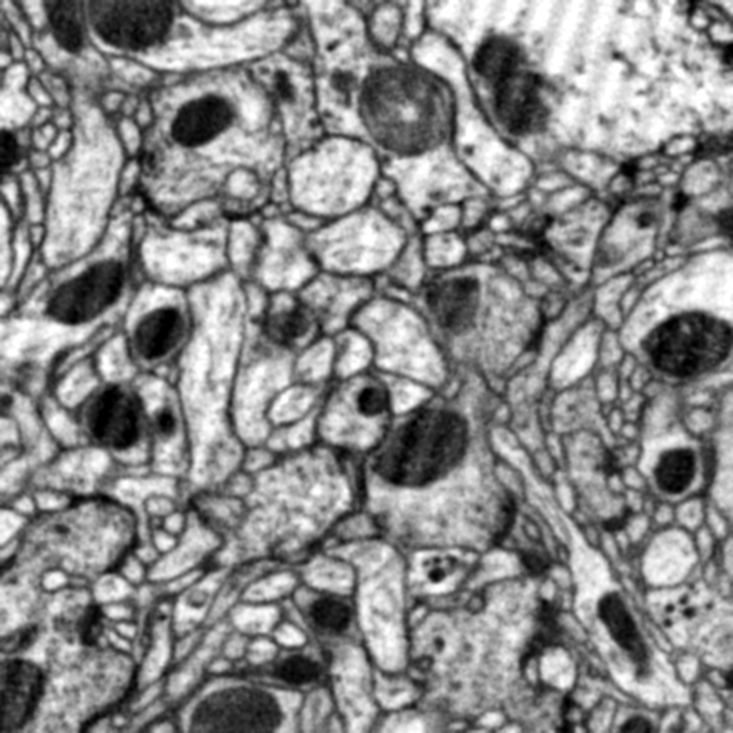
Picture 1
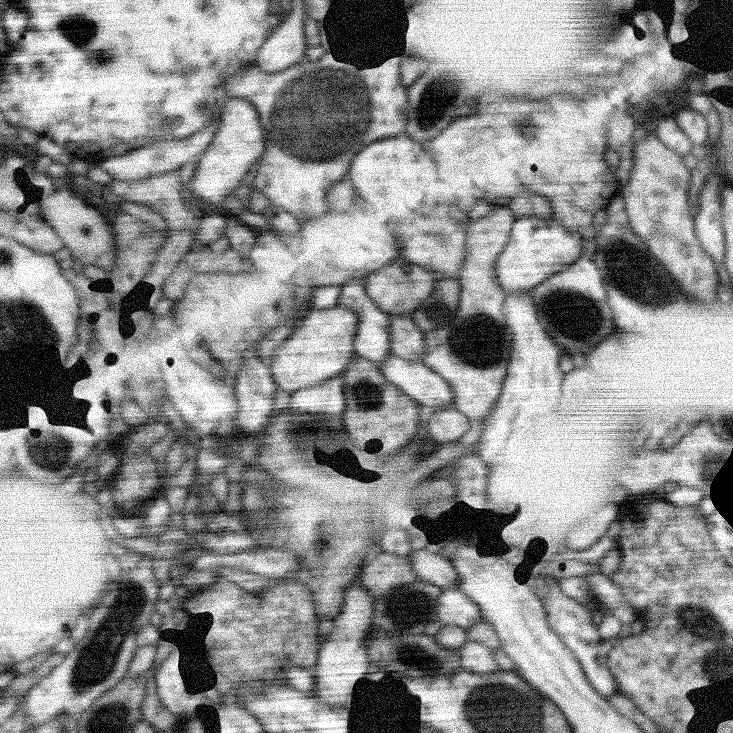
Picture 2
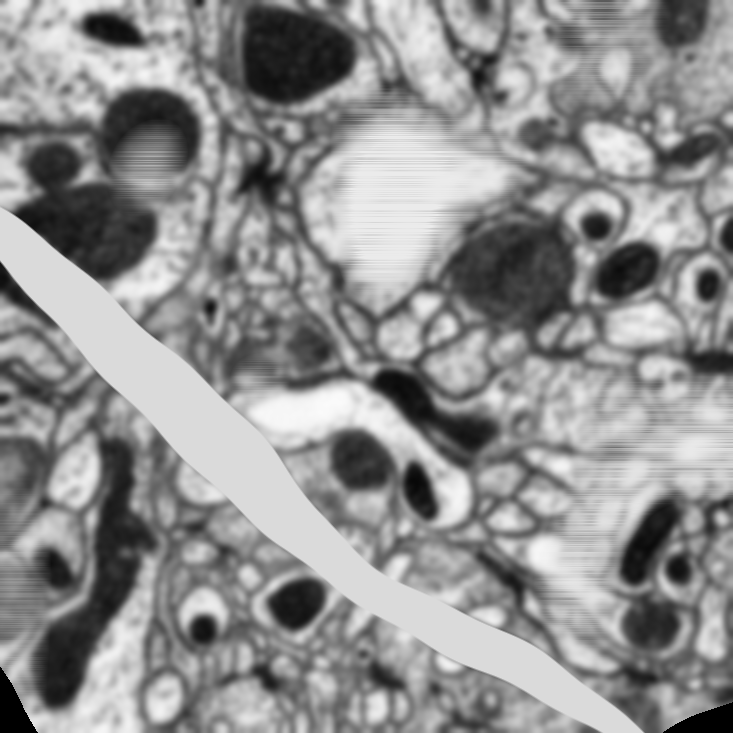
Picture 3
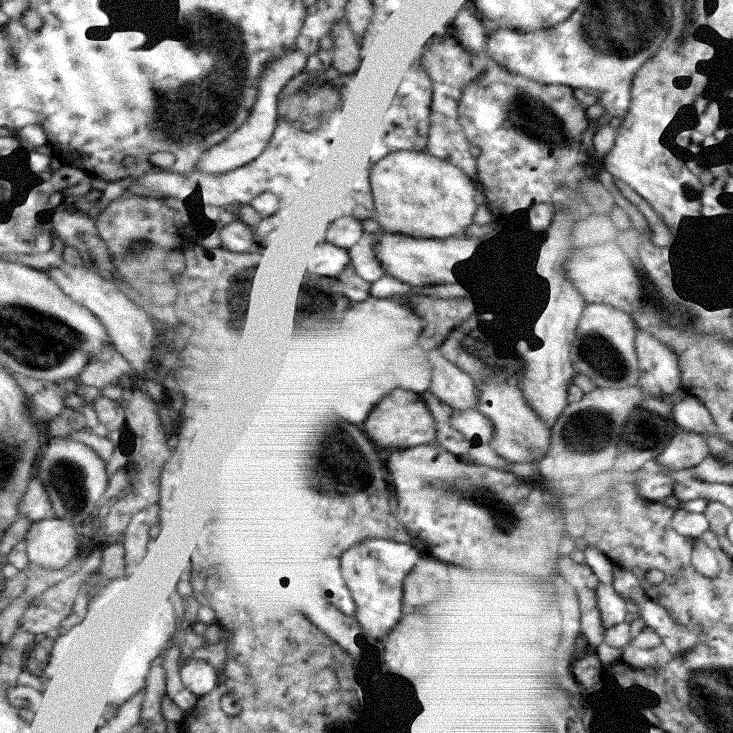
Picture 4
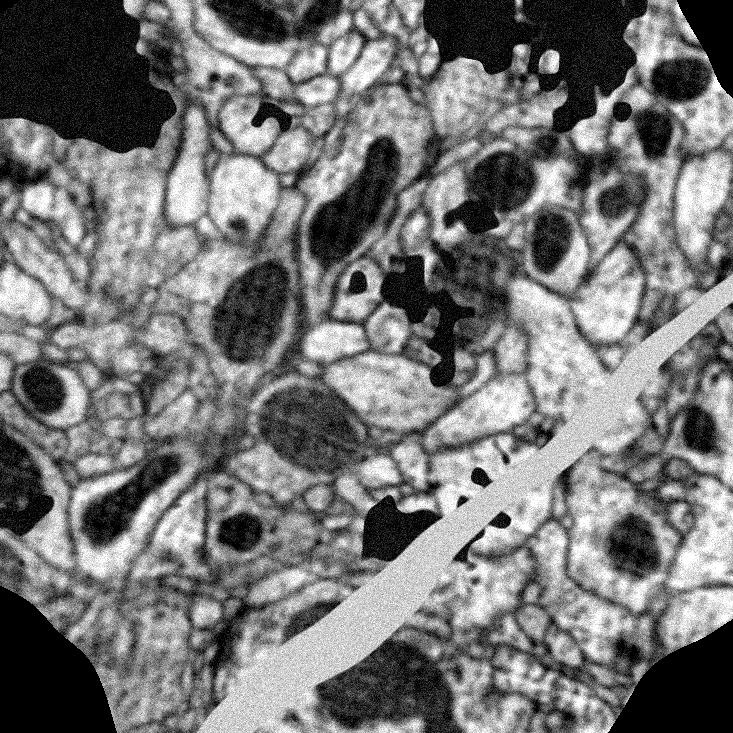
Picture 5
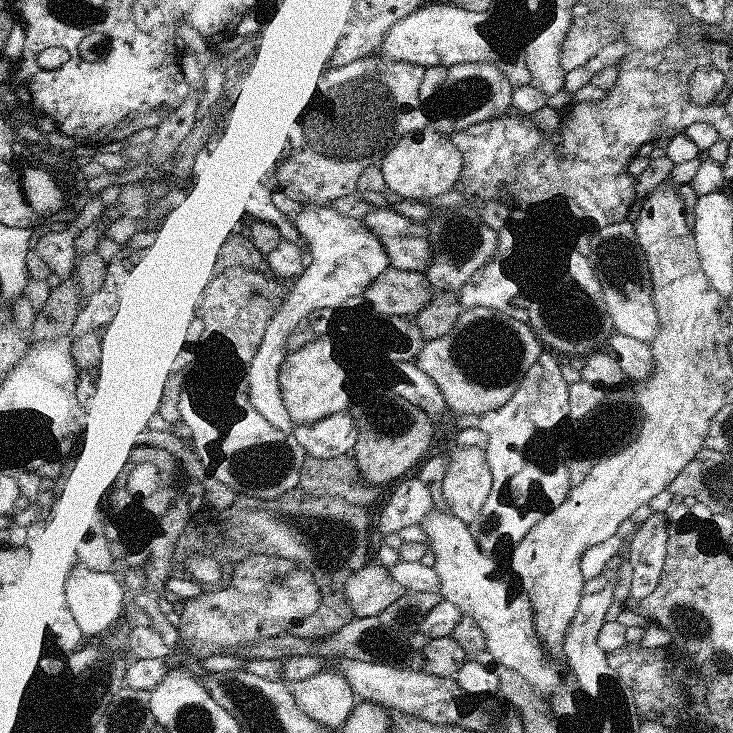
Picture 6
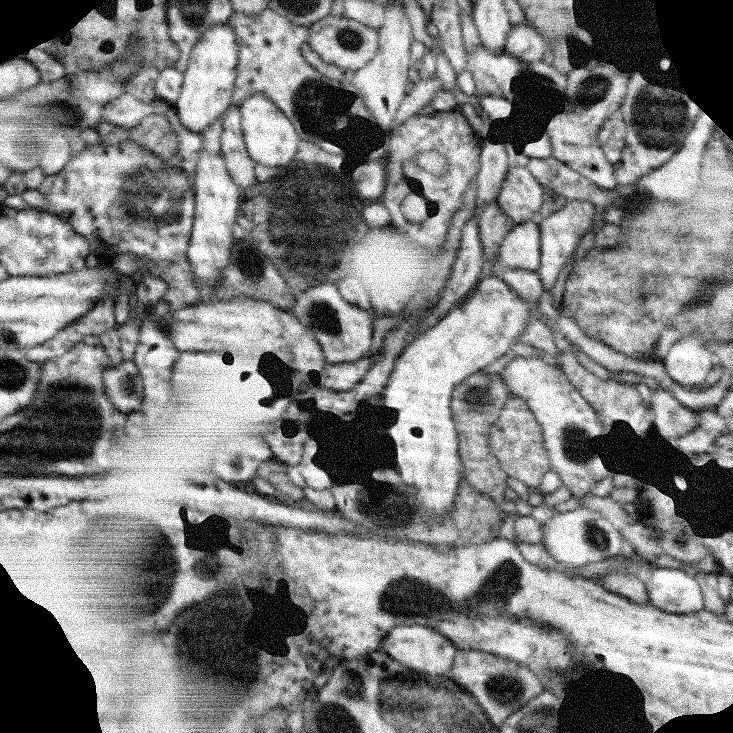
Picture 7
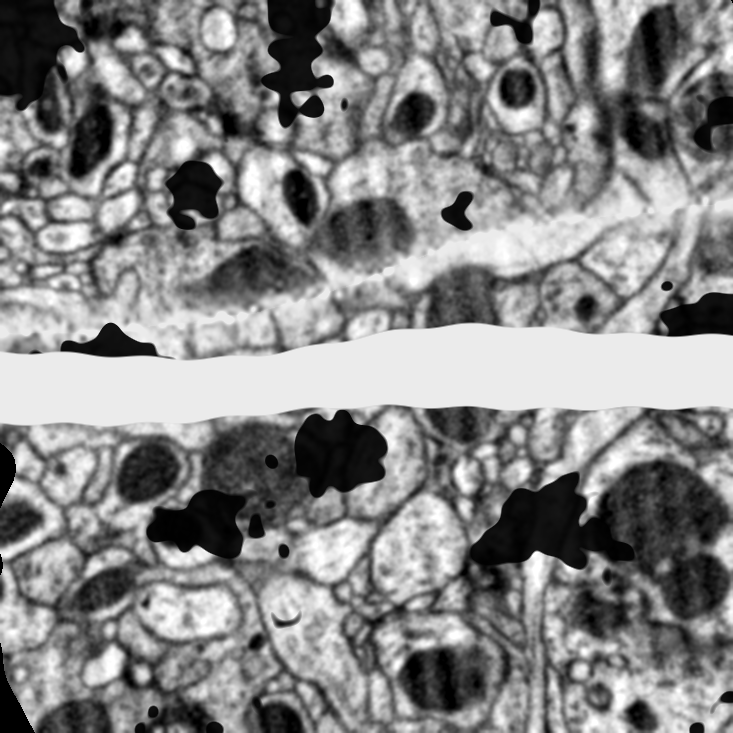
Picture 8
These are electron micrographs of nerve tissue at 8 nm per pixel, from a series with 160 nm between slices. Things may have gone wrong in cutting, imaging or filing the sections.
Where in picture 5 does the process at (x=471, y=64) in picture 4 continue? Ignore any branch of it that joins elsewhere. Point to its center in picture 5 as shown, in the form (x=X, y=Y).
(x=604, y=630)

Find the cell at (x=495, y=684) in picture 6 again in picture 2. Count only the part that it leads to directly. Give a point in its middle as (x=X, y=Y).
(x=477, y=658)

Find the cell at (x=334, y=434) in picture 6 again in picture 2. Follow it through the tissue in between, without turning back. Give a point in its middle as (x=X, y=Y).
(x=329, y=399)

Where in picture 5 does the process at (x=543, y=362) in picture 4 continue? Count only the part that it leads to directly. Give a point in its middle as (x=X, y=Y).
(x=572, y=381)

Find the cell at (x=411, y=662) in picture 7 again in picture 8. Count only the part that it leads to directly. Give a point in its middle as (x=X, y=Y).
(x=624, y=260)

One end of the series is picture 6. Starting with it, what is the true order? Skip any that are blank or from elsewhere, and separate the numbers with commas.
6, 2, 1, 4, 5, 8, 3, 7

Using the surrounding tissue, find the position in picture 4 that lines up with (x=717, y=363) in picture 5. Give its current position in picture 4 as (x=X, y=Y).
(x=686, y=208)

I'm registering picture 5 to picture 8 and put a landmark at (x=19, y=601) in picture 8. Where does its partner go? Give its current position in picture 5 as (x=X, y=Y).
(x=678, y=109)

